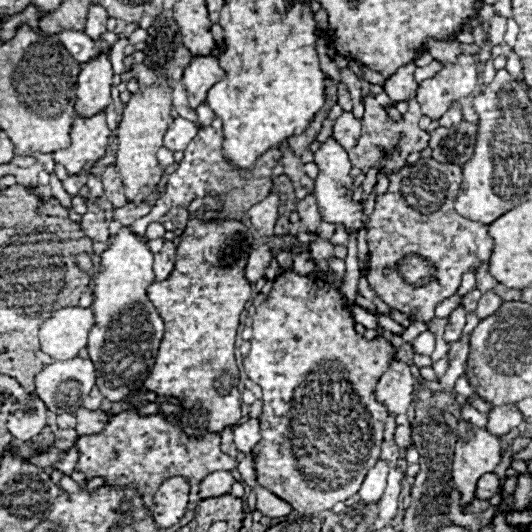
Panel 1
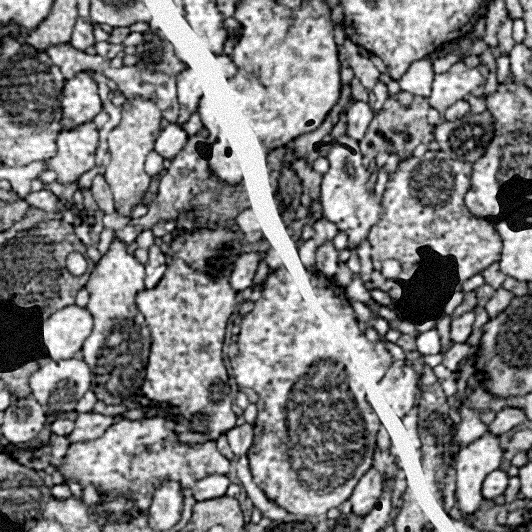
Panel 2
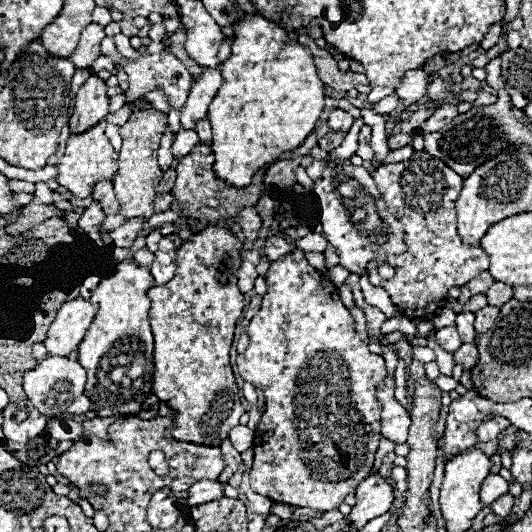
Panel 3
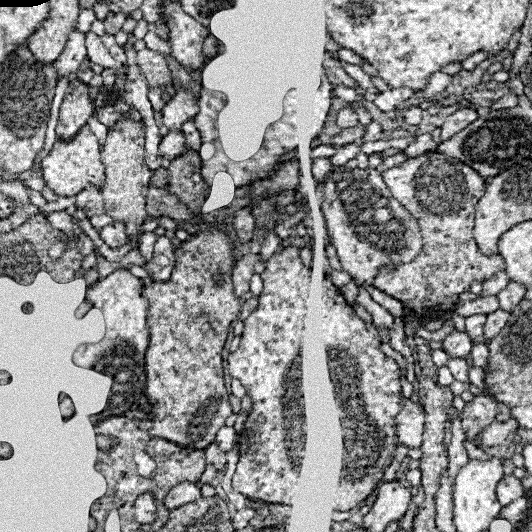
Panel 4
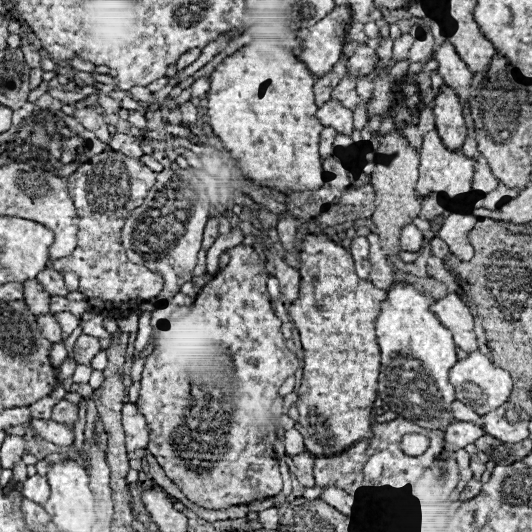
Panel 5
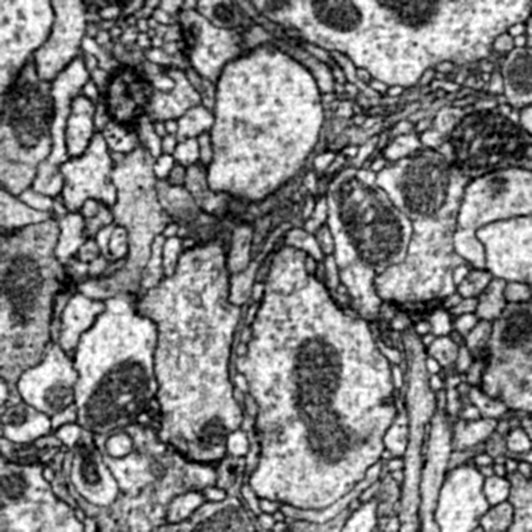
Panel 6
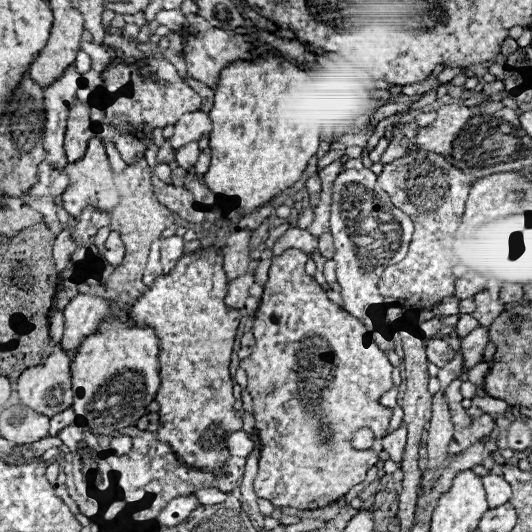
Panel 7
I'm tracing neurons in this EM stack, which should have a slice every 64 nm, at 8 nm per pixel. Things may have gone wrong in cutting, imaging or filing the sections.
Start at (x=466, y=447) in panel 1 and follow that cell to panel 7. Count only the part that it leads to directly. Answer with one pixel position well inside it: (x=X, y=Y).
(x=459, y=511)

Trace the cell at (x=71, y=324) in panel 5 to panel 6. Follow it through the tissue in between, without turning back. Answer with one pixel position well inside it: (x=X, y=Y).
(x=465, y=323)

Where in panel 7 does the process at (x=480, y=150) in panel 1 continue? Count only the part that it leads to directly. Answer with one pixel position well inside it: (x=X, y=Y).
(x=498, y=197)

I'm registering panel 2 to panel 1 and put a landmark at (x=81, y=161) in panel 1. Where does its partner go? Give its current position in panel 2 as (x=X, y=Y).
(x=72, y=166)

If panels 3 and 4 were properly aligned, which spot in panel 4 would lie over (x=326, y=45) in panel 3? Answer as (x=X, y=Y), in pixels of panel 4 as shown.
(x=336, y=46)

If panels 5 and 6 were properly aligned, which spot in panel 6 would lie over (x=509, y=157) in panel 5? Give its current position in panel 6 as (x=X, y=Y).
(x=22, y=157)

